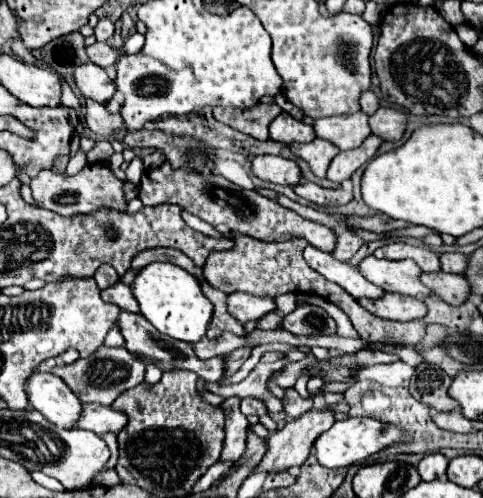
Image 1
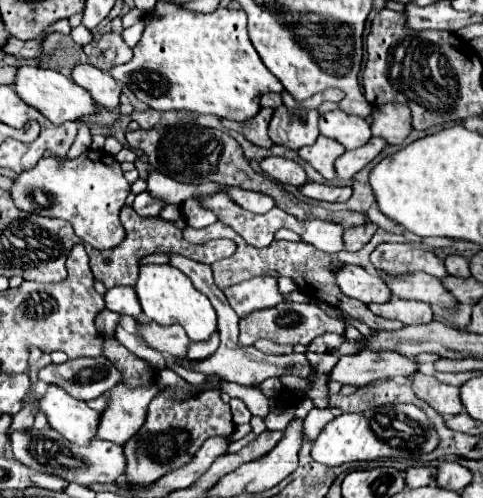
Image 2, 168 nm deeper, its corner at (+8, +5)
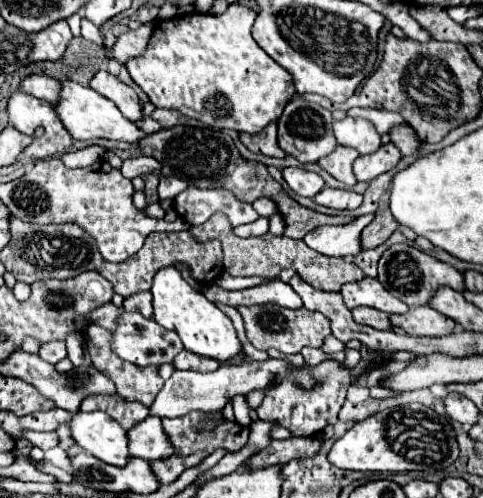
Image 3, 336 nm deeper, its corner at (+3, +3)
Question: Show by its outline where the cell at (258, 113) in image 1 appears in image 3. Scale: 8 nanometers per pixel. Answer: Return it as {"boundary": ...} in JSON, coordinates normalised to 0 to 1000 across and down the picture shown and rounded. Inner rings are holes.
{"boundary":[[[561,247],[557,255],[549,255],[540,267],[528,271],[495,267],[495,279],[524,307],[545,307],[557,315],[590,315],[590,303],[573,291],[573,247]]]}

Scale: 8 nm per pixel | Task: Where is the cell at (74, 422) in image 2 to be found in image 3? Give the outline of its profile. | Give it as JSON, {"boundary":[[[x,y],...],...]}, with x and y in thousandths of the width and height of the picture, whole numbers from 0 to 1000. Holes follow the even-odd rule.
{"boundary":[[[159,825],[147,833],[143,865],[155,890],[184,914],[226,934],[259,934],[267,918],[263,873],[259,861],[251,861],[251,853],[242,853],[226,833],[209,825]]]}

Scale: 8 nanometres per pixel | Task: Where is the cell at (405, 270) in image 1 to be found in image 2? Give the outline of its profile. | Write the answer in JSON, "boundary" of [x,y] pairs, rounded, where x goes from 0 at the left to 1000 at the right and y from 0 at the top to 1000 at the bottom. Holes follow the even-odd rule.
{"boundary":[[[878,548],[845,552],[845,556],[812,556],[812,552],[787,552],[795,564],[803,564],[803,576],[812,580],[816,596],[828,600],[861,600],[890,612],[907,612],[915,620],[936,620],[948,612],[940,592],[919,580],[915,564]]]}

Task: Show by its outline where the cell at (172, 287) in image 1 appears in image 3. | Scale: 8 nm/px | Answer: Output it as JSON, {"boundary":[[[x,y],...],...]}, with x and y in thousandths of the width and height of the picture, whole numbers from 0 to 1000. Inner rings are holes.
{"boundary":[[[337,536],[325,544],[325,552],[317,556],[313,588],[317,588],[317,641],[342,661],[362,661],[387,705],[441,717],[453,729],[466,729],[470,721],[503,705],[503,693],[491,677],[478,641],[445,608],[437,608],[412,580],[395,576],[362,536]]]}

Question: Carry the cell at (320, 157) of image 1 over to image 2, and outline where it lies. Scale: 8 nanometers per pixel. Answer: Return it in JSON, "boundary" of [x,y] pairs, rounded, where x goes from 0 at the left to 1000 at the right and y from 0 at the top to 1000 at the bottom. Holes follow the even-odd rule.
{"boundary":[[[663,271],[663,279],[646,291],[646,295],[625,295],[617,303],[617,311],[638,323],[658,347],[667,347],[671,359],[687,363],[696,359],[696,339],[692,339],[692,323],[712,307],[716,299],[696,287],[692,279],[679,279],[671,271]]]}

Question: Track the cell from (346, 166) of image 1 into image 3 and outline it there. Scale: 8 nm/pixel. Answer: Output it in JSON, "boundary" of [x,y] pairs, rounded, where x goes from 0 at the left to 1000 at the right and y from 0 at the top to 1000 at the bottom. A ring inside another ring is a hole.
{"boundary":[[[797,287],[776,307],[739,315],[739,323],[731,327],[731,347],[739,363],[768,363],[781,351],[814,339],[826,319],[830,319],[826,299],[814,287]]]}

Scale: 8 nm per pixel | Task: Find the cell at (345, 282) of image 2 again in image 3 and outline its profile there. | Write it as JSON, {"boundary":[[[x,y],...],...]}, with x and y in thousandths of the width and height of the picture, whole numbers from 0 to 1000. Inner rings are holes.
{"boundary":[[[752,556],[747,564],[710,572],[706,592],[710,592],[710,608],[718,612],[718,620],[760,612],[760,616],[776,616],[776,620],[785,620],[793,629],[843,629],[847,624],[847,616],[830,600],[814,596],[772,556]]]}

